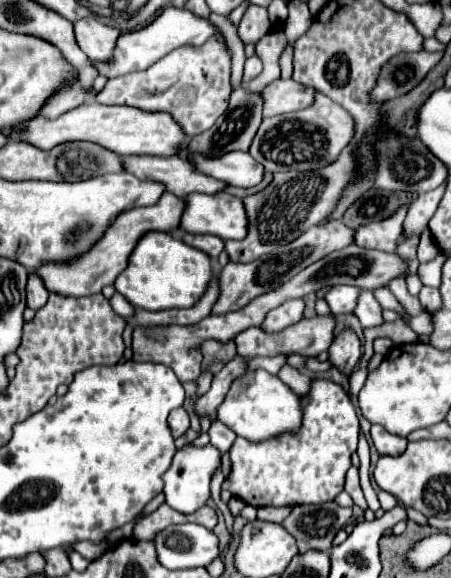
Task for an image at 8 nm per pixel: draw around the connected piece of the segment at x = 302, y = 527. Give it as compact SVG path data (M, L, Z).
M335 502L299 504L299 506L293 506L291 514L283 520L283 528L297 540L299 552L307 552L311 548L315 548L315 550L331 550L331 540L335 538L335 534L341 528L345 528L351 514L353 514L351 508L343 508L343 506L335 504Z

